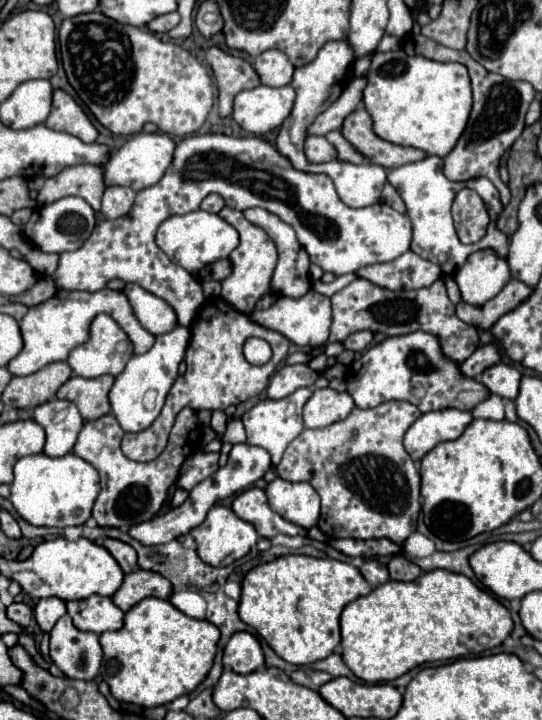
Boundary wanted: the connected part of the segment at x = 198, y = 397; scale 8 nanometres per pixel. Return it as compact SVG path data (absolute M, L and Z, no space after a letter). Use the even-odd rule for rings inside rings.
M222 296L206 298L200 312L196 314L192 326L190 326L190 344L186 350L186 372L176 378L172 384L164 408L160 416L152 422L150 428L134 434L124 434L122 438L122 452L126 458L136 462L150 462L158 458L158 454L166 448L170 428L174 424L176 414L190 406L192 410L226 410L230 404L240 404L252 396L258 396L266 386L270 376L274 374L274 368L286 358L290 340L282 336L280 332L268 330L254 322L248 314L238 312L232 304L228 304ZM252 336L264 338L272 346L272 360L264 366L250 366L248 360L242 354L244 342Z

